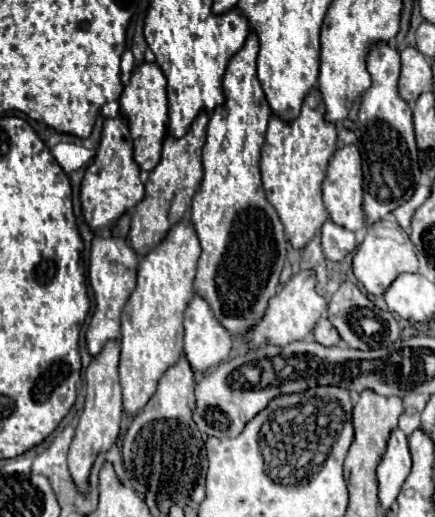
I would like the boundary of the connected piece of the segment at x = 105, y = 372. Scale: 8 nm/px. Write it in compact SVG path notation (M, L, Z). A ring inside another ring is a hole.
M110 340L106 344L106 348L90 362L88 370L86 370L86 406L84 406L84 414L78 420L76 426L76 434L74 440L70 444L70 452L68 452L68 468L72 474L72 480L78 488L78 492L86 494L90 484L90 470L94 466L94 460L100 452L108 452L112 448L112 444L118 438L118 430L120 430L120 420L122 420L122 388L118 382L118 360L120 360L120 342L118 340Z

